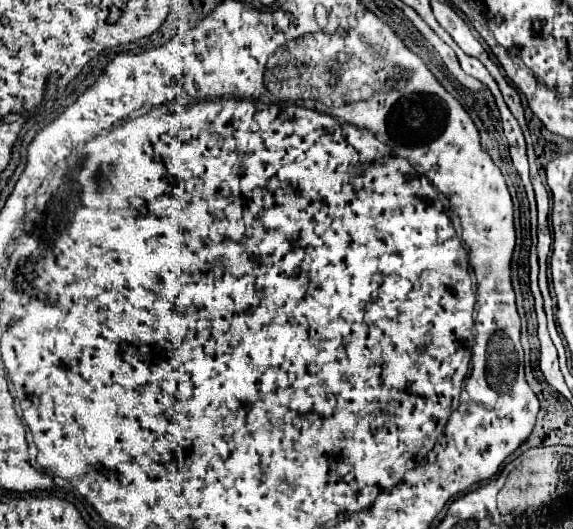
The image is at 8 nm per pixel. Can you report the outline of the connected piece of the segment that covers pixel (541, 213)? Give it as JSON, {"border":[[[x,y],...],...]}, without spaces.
{"border":[[[536,192],[536,202],[538,202],[538,232],[548,232],[548,210],[550,210],[548,192]]]}

